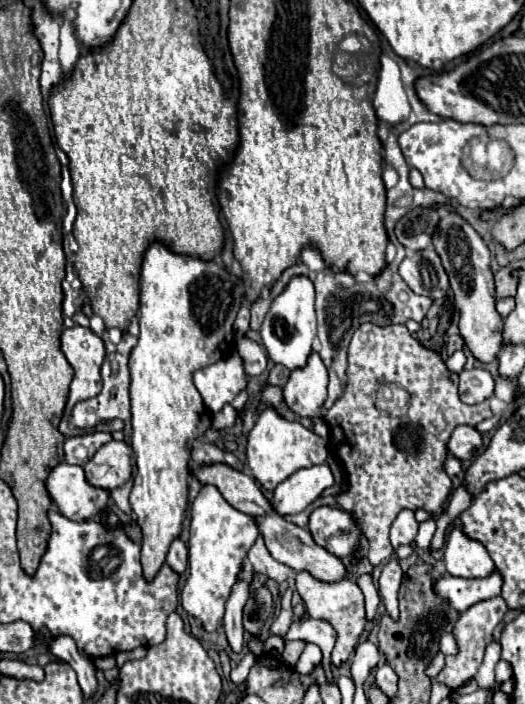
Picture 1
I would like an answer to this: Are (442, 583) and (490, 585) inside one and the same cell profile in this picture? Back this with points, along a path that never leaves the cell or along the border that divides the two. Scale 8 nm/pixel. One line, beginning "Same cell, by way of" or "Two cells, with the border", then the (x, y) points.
Same cell, by way of (447, 585), (455, 596), (480, 594)

